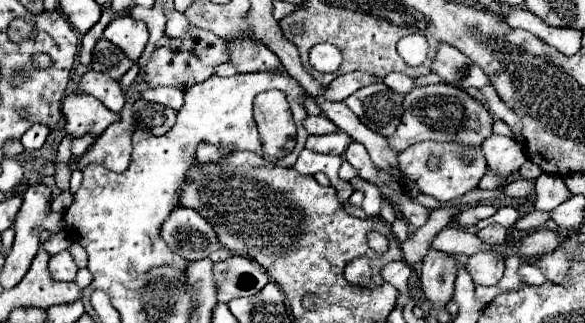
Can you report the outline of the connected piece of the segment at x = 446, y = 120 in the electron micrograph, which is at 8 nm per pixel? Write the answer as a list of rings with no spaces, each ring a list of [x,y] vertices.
[[[452,85],[418,87],[404,97],[404,117],[396,133],[388,139],[394,153],[402,153],[414,143],[422,141],[454,141],[478,147],[492,133],[492,117],[488,109]]]

